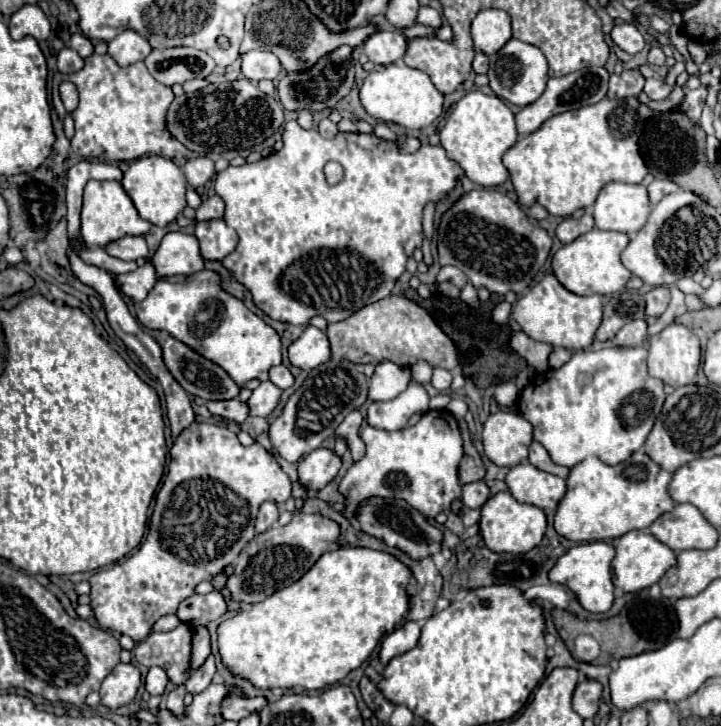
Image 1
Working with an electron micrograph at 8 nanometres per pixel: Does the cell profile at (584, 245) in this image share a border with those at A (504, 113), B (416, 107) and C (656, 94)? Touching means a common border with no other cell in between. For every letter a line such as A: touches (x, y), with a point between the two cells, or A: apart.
A: apart
B: apart
C: apart

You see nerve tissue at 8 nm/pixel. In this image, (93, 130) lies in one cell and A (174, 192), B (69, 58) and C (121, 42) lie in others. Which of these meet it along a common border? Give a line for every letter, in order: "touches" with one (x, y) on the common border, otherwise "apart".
A: touches (152, 155)
B: touches (73, 72)
C: touches (122, 66)

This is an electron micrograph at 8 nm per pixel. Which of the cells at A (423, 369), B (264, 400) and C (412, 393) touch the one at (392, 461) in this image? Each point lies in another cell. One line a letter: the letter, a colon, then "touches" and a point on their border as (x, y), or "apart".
A: apart
B: apart
C: touches (382, 429)

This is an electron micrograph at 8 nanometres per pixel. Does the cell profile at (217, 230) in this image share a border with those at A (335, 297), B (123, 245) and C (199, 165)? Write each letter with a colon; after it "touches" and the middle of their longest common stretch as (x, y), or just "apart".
A: touches (235, 235)
B: apart
C: apart

